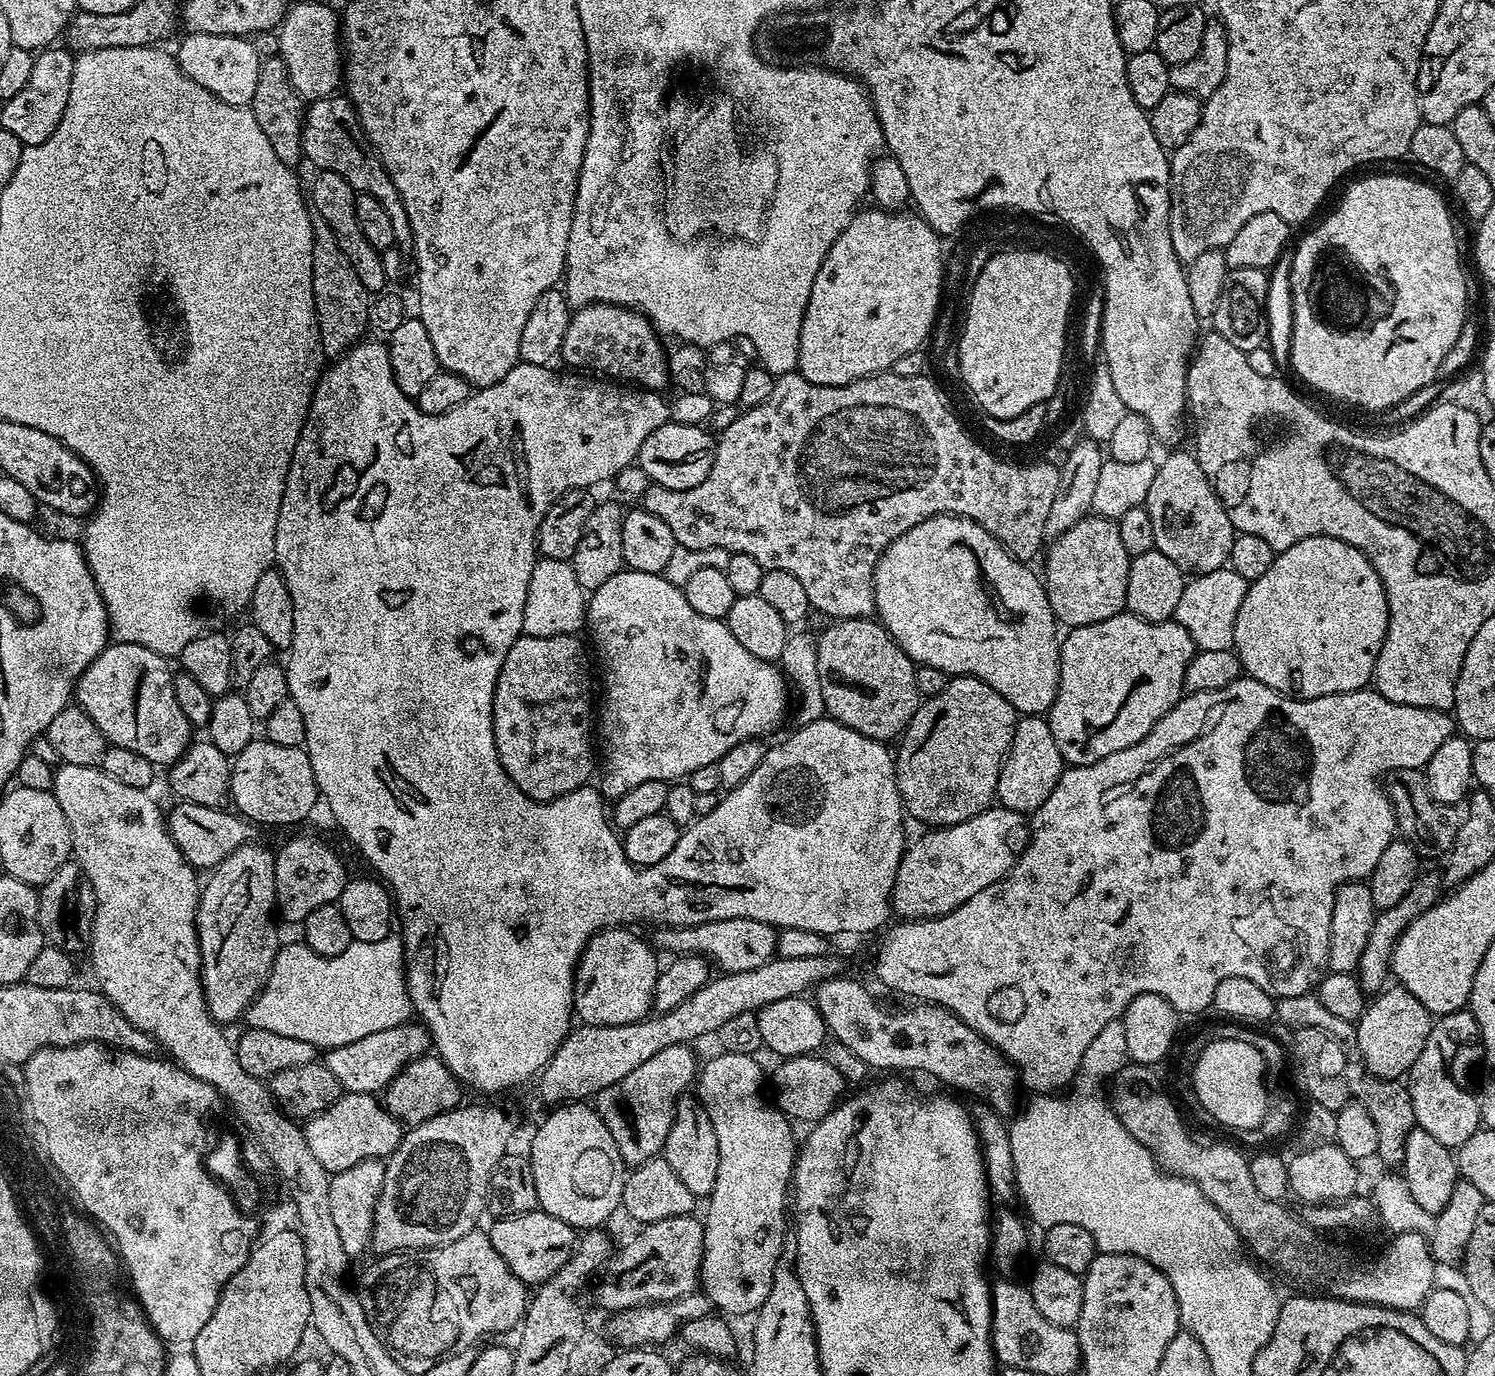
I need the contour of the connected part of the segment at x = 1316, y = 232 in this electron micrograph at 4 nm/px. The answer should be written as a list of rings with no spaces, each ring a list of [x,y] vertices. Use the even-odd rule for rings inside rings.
[[[1368,176],[1365,180],[1356,180],[1344,192],[1340,205],[1300,240],[1296,253],[1292,256],[1292,273],[1288,276],[1292,287],[1292,368],[1312,388],[1333,396],[1336,400],[1345,400],[1356,408],[1365,408],[1368,412],[1380,412],[1383,408],[1392,408],[1403,400],[1420,392],[1432,379],[1440,376],[1442,358],[1450,351],[1450,346],[1462,334],[1462,326],[1469,319],[1468,280],[1464,277],[1464,268],[1460,265],[1460,248],[1456,245],[1456,232],[1452,229],[1452,216],[1448,213],[1448,204],[1428,184],[1420,180],[1411,180],[1408,176]]]

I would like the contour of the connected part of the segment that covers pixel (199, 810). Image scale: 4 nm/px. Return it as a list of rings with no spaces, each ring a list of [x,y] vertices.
[[[176,802],[172,809],[167,809],[168,833],[172,835],[178,850],[186,858],[186,862],[193,868],[211,870],[223,862],[231,852],[257,839],[257,825],[245,820],[235,811],[224,811],[223,807],[211,808],[183,802]]]

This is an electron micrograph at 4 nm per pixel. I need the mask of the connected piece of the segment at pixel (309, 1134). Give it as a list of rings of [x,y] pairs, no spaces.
[[[344,1092],[326,1110],[309,1116],[303,1125],[304,1138],[314,1158],[335,1174],[348,1170],[363,1160],[380,1160],[391,1156],[400,1145],[402,1125],[389,1114],[387,1108],[375,1095],[367,1092]]]

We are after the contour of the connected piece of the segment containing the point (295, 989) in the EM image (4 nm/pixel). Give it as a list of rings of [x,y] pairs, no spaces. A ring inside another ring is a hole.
[[[393,934],[381,938],[379,942],[353,940],[352,944],[346,946],[346,950],[342,950],[342,954],[337,956],[319,956],[303,942],[288,944],[285,948],[283,945],[276,953],[272,969],[268,975],[268,981],[264,984],[263,990],[257,994],[255,1000],[252,1001],[252,1005],[248,1007],[246,1024],[247,1027],[257,1028],[258,1030],[274,1030],[274,1034],[282,1034],[286,1038],[298,1038],[302,1042],[310,1042],[318,1050],[327,1050],[338,1046],[350,1046],[350,1042],[358,1042],[358,1038],[366,1038],[366,1034],[378,1034],[378,1030],[390,1030],[390,1026],[407,1024],[413,1012],[414,1009],[408,997],[408,987],[404,981],[404,941],[399,935]]]

